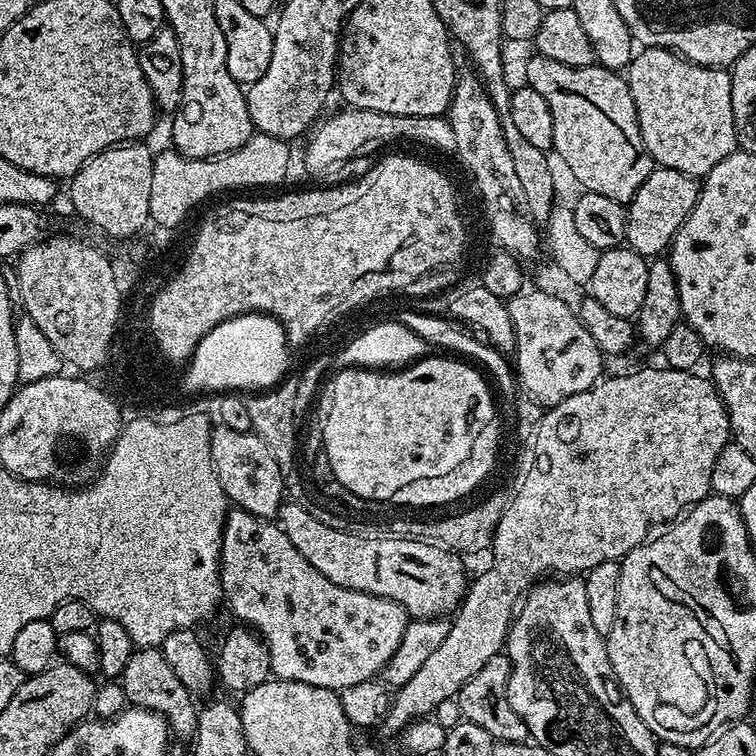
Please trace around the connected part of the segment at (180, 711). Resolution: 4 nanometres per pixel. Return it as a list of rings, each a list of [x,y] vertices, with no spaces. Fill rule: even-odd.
[[[136,648],[118,681],[124,688],[129,705],[156,712],[175,735],[177,732],[180,736],[195,737],[198,704],[192,701],[195,700],[193,693],[188,692],[182,682],[178,682],[178,674],[174,674],[174,669],[170,667],[170,662],[166,662],[160,648]]]

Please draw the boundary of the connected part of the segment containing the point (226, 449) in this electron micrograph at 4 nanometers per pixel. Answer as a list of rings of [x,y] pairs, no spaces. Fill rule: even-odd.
[[[216,426],[212,430],[210,450],[218,482],[222,482],[222,490],[235,507],[265,518],[275,517],[279,513],[281,504],[286,500],[286,473],[278,466],[278,462],[274,462],[274,454],[270,454],[270,446],[266,446],[266,442],[262,442],[262,438],[258,438],[253,431],[239,432]]]

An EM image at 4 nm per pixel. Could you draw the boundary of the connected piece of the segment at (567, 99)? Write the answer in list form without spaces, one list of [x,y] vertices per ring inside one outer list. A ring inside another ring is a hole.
[[[539,54],[525,66],[528,75],[527,87],[538,90],[542,98],[546,98],[546,106],[550,106],[550,118],[554,118],[554,142],[552,148],[560,155],[568,172],[581,185],[583,191],[594,194],[606,194],[606,198],[614,198],[619,204],[627,205],[629,200],[638,194],[638,186],[650,178],[654,161],[650,150],[646,150],[646,142],[642,142],[642,130],[638,126],[638,114],[634,106],[634,98],[630,94],[627,79],[619,71],[591,64],[585,68],[562,66],[562,62],[554,62]]]

